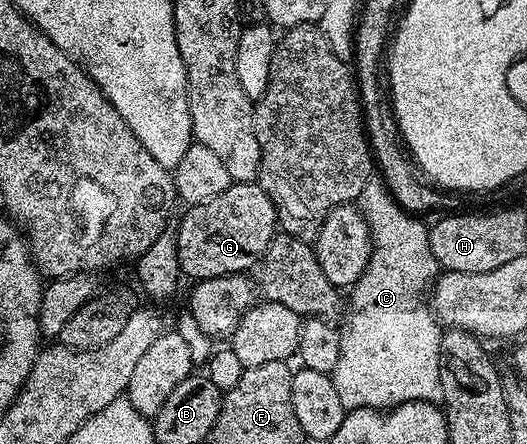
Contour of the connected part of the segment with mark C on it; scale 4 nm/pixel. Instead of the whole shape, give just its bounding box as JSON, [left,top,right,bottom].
[333,179,444,410]

